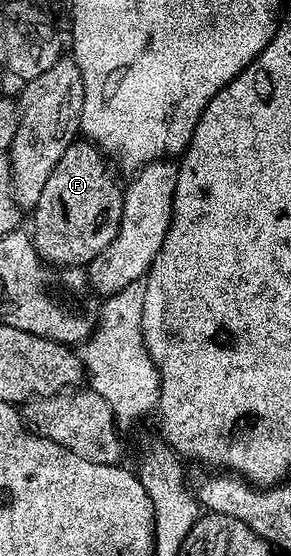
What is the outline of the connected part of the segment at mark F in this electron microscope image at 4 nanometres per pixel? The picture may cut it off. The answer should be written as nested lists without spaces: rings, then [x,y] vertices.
[[[80,138],[54,166],[30,216],[32,243],[47,263],[61,268],[86,266],[114,242],[122,222],[125,189],[116,185],[116,176],[108,169],[107,162],[97,145]]]

